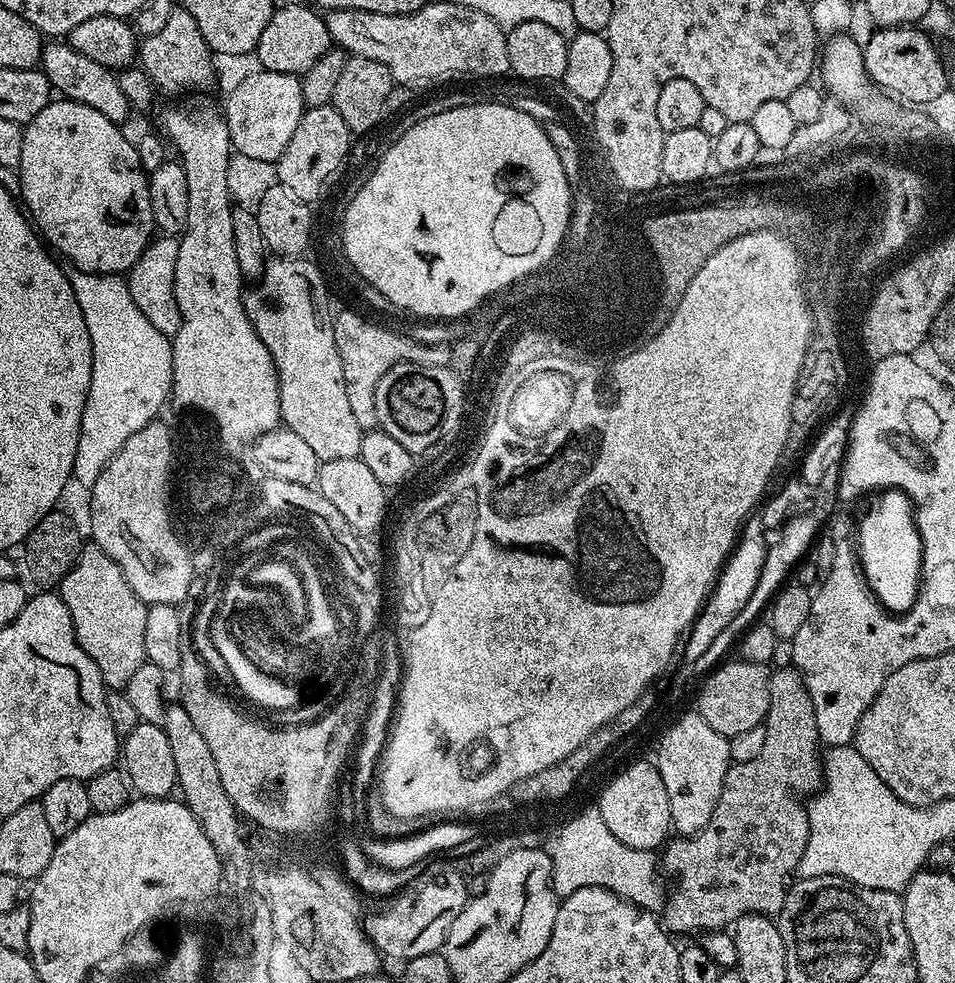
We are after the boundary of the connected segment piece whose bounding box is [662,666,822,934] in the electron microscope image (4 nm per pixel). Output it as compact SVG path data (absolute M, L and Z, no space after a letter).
M795 667L775 669L768 677L768 685L770 710L763 722L766 739L758 758L731 765L710 822L706 823L701 832L687 838L669 839L663 845L662 868L670 877L671 888L662 909L662 924L669 933L715 932L727 929L735 924L738 918L751 912L763 916L779 913L784 896L788 893L790 881L806 850L808 809L805 801L803 799L800 801L800 796L811 797L822 784L822 768L818 763L818 752L816 756L816 748L819 749L821 743L818 722L814 722L814 702L810 698L804 677Z

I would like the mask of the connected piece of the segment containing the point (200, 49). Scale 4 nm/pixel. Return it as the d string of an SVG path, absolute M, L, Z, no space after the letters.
M179 6L173 7L174 10L169 14L168 17L165 18L164 21L160 24L160 29L157 32L152 32L148 37L141 39L138 44L138 64L139 67L144 69L146 75L148 75L149 79L152 80L153 84L159 91L164 92L198 92L194 94L200 94L203 88L208 88L212 84L212 60L214 61L214 53L211 48L209 48L208 43L206 42L206 38L202 38L202 30L198 30L198 22L194 22L194 18L190 18L190 14L186 11L185 8L181 8Z

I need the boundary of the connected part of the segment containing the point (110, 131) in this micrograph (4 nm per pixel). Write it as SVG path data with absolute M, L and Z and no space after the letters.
M63 98L53 99L30 123L23 125L19 199L37 233L65 261L68 259L73 269L82 272L128 274L154 239L148 173L138 158L135 143L128 141L120 128L123 127L106 118L106 114Z

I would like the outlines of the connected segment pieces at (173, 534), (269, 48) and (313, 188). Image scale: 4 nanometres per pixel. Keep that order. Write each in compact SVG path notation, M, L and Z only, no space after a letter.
M153 422L142 426L142 430L138 430L138 434L126 438L126 446L122 446L122 450L118 450L118 454L114 454L114 458L110 458L106 470L102 470L102 474L98 474L98 482L92 484L92 530L90 540L91 543L97 544L102 550L106 550L106 554L110 554L110 558L114 558L114 562L118 562L118 570L122 570L126 582L130 582L130 590L134 590L134 594L138 594L138 598L143 604L175 604L180 606L188 599L188 591L194 577L188 572L188 556L184 556L187 547L176 544L182 536L179 531L172 529L172 516L168 513L170 485L174 480L174 432L173 429L171 432L166 425L160 423Z
M284 4L273 11L270 22L266 22L266 30L262 30L262 38L258 38L258 46L254 53L259 67L265 72L291 72L302 74L322 58L328 49L333 47L330 30L326 26L324 16L315 7L307 8L304 4Z
M331 104L308 108L302 122L298 122L298 130L294 130L286 150L282 150L280 159L275 163L279 183L287 186L299 200L319 201L347 160L349 151L350 133L346 122L342 122L342 114L338 114Z

